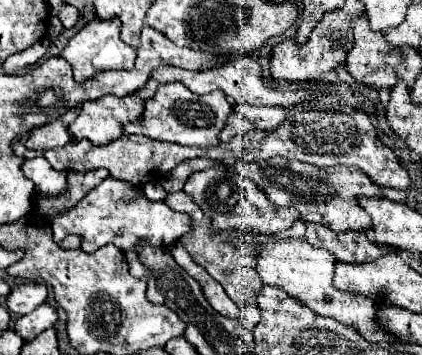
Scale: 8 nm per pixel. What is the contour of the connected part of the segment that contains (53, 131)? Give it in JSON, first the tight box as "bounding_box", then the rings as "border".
{"bounding_box":[27,113,75,149],"border":[[[65,113],[63,117],[55,119],[53,123],[33,129],[31,141],[27,141],[27,145],[31,145],[31,149],[53,149],[59,145],[67,145],[69,143],[67,127],[73,119],[75,119],[75,113]]]}

